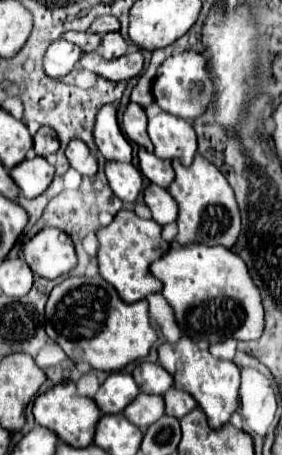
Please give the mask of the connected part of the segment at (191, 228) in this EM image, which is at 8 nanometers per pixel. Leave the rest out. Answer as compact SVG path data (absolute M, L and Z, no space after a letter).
M196 155L190 167L184 167L178 161L172 161L176 179L170 183L168 193L178 203L178 235L180 245L204 243L204 245L222 245L232 247L240 235L240 213L234 199L234 191L228 185L226 177L202 155Z

